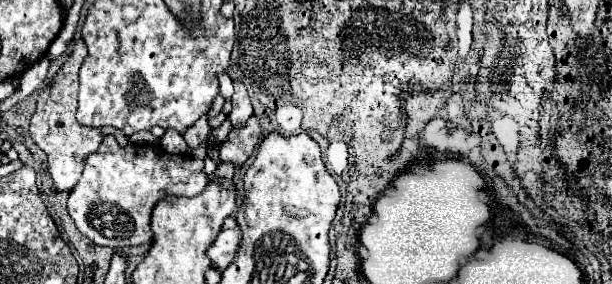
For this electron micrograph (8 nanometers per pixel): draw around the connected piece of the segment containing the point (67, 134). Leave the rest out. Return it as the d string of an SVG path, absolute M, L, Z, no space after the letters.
M83 39L75 41L73 51L67 57L67 61L63 63L63 67L55 73L51 83L41 89L41 93L37 97L35 113L31 117L29 133L31 133L33 141L39 145L39 149L43 149L47 153L49 173L53 177L53 183L55 183L57 191L71 191L77 185L77 181L81 177L81 171L83 171L83 165L85 165L85 157L91 155L93 151L97 151L97 147L101 145L101 139L103 139L99 129L85 127L85 125L77 123L77 119L75 119L79 67L85 59L85 53L87 53L85 41Z

